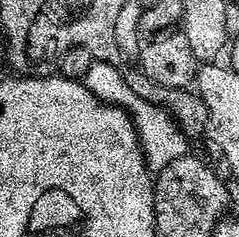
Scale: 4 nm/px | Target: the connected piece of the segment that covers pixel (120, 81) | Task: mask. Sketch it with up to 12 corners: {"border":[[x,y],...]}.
{"border":[[92,61],[81,81],[122,106],[148,170],[188,153],[188,135],[164,107],[141,100],[124,71]]}

